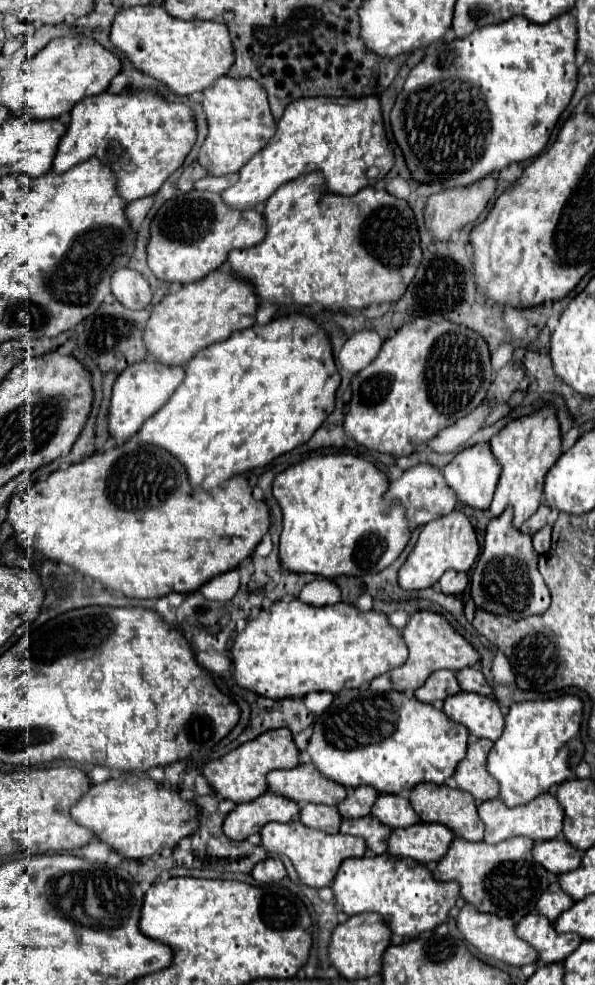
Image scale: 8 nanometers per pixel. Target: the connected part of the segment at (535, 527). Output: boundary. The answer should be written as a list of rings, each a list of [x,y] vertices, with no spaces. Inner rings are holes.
[[[542,502],[540,504],[540,508],[522,524],[522,532],[524,534],[536,534],[542,526],[546,526],[546,518],[548,518],[548,514],[550,514],[550,506],[546,506],[546,502]]]

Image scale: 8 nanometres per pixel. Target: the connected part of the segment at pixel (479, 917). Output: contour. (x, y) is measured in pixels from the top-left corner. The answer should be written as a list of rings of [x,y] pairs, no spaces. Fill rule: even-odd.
[[[466,904],[458,916],[458,928],[460,928],[462,936],[466,938],[466,942],[472,944],[480,954],[484,954],[488,958],[496,958],[496,960],[502,960],[502,962],[514,964],[514,966],[526,966],[526,964],[538,962],[538,952],[532,946],[528,946],[528,942],[522,942],[516,936],[514,920],[498,918],[496,914],[482,914],[482,912],[474,910],[474,906]]]

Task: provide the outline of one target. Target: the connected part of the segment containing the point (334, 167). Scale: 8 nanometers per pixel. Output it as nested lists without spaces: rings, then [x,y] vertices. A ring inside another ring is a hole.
[[[366,96],[366,98],[300,98],[292,102],[284,116],[278,120],[278,128],[274,138],[258,152],[250,162],[240,170],[240,180],[230,186],[226,192],[222,192],[222,198],[228,206],[246,210],[254,208],[258,204],[264,204],[282,184],[310,174],[314,170],[322,172],[326,178],[326,188],[334,194],[352,196],[358,190],[366,186],[374,186],[380,182],[394,166],[394,150],[390,148],[384,120],[382,120],[382,104],[378,96]]]

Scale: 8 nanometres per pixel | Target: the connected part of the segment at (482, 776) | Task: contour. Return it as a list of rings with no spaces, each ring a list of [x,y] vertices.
[[[474,740],[468,746],[468,754],[462,760],[462,766],[458,766],[454,774],[456,786],[464,792],[470,792],[478,802],[498,798],[498,782],[494,782],[494,778],[490,778],[486,770],[490,748],[490,740]]]

